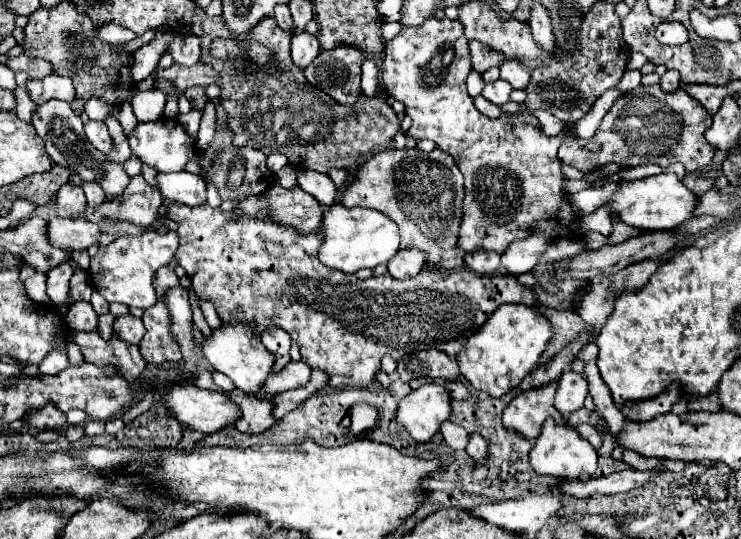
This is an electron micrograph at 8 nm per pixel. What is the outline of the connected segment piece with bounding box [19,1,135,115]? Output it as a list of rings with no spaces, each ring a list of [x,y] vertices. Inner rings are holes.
[[[61,1],[61,5],[55,5],[53,9],[39,7],[35,13],[29,15],[29,21],[25,25],[25,39],[19,43],[23,47],[23,53],[29,57],[45,59],[53,65],[53,71],[57,75],[67,75],[73,79],[75,85],[75,99],[71,103],[73,111],[77,115],[83,113],[85,103],[91,97],[97,97],[109,105],[119,105],[125,101],[131,101],[135,93],[135,81],[131,77],[133,67],[133,53],[127,51],[115,51],[119,45],[111,45],[99,39],[99,29],[85,17],[85,13],[77,13],[69,1]]]

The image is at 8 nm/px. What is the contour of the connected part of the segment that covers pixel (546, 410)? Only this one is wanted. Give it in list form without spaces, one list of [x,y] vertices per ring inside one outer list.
[[[555,383],[545,385],[541,389],[521,391],[503,411],[503,427],[515,431],[521,437],[535,439],[541,431],[541,423],[547,417],[555,421],[563,421],[559,411],[553,407]]]

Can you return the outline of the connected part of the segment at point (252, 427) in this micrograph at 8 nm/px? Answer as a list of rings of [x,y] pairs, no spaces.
[[[239,389],[231,391],[229,397],[241,411],[241,419],[237,419],[237,423],[235,423],[235,427],[241,433],[261,435],[277,423],[275,415],[273,415],[273,403],[271,401],[261,399],[261,397],[253,397],[253,395],[245,395]]]

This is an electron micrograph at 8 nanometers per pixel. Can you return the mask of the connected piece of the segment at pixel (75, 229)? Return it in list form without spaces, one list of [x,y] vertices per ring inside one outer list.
[[[53,217],[47,221],[47,237],[49,243],[57,245],[59,249],[69,251],[83,251],[89,245],[99,241],[99,227],[85,221],[85,219],[61,219]]]

